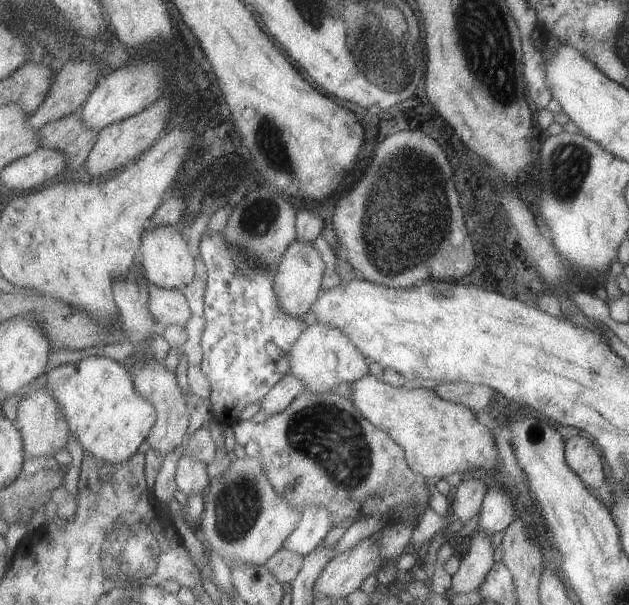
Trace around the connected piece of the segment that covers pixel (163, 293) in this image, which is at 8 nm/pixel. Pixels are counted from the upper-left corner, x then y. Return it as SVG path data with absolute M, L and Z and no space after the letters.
M150 286L149 307L161 328L171 324L186 327L192 316L188 297L180 289Z

